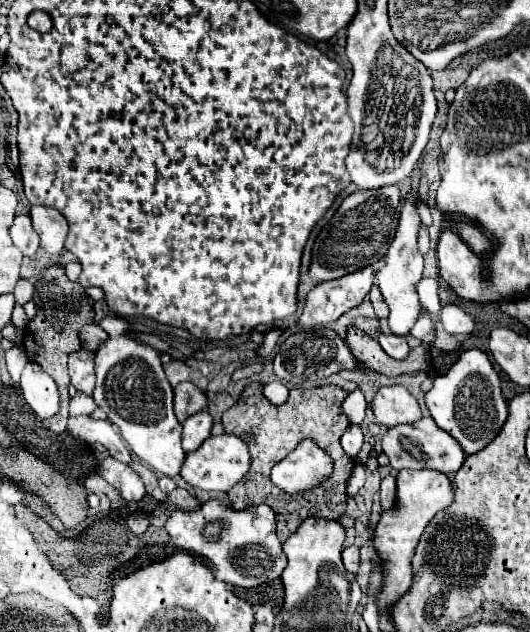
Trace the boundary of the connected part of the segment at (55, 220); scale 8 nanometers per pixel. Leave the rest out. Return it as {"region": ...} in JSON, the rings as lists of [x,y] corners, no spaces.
{"region":[[[31,207],[29,217],[33,221],[35,233],[41,237],[41,247],[51,255],[59,255],[69,231],[65,217],[51,207]]]}

